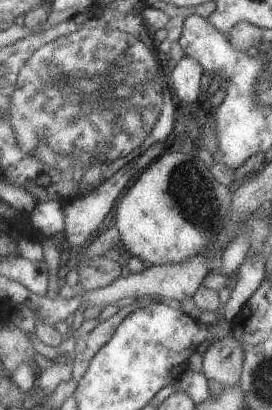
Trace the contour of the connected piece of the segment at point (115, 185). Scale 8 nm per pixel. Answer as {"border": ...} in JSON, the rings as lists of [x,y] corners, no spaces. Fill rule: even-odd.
{"border":[[[127,165],[116,170],[92,192],[60,202],[65,221],[60,238],[66,239],[72,247],[80,247],[86,237],[98,229],[110,207],[136,176],[125,167]]]}

